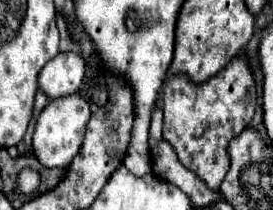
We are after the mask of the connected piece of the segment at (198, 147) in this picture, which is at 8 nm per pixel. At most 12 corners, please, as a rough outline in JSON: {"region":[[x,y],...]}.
{"region":[[235,57],[205,83],[163,85],[163,139],[211,191],[255,113]]}

